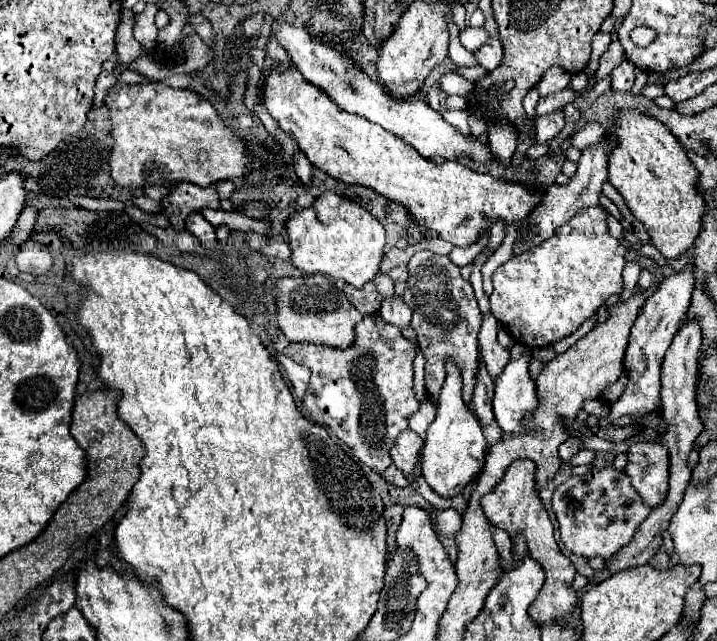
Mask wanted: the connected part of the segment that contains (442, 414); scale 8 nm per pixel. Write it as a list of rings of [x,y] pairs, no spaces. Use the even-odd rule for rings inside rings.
[[[447,358],[445,368],[447,368],[447,378],[439,394],[437,418],[427,428],[427,440],[421,452],[421,468],[423,468],[423,478],[439,496],[453,498],[463,492],[463,488],[475,478],[475,474],[483,470],[487,442],[481,432],[481,424],[475,418],[475,412],[471,410],[471,406],[465,404],[461,396],[463,380],[453,358]]]

